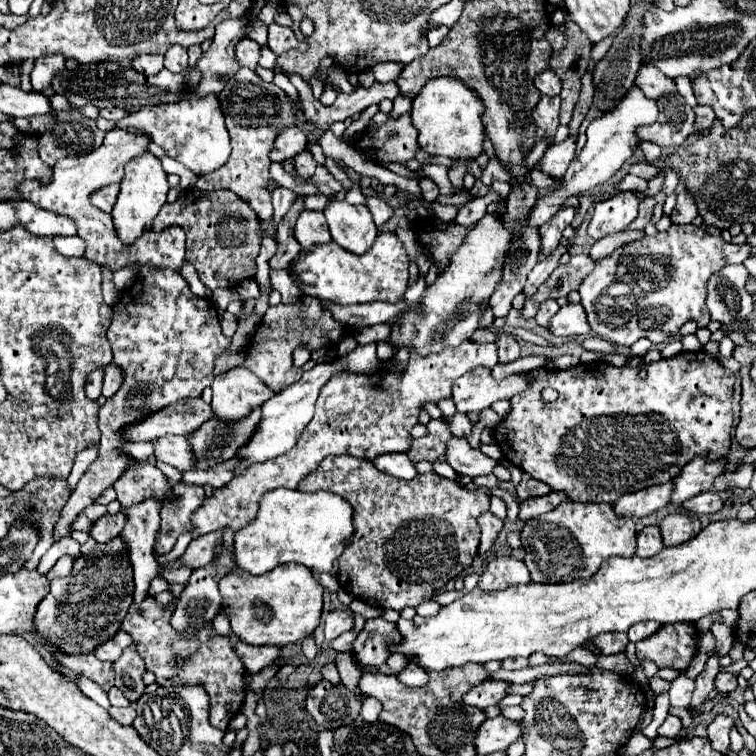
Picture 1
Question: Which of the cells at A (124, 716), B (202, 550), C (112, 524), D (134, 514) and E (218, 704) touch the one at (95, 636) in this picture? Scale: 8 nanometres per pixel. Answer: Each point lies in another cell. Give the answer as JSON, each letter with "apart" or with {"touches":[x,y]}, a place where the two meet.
{"A":"apart","B":"apart","C":{"touches":[109,541]},"D":{"touches":[131,567]},"E":{"touches":[124,616]}}

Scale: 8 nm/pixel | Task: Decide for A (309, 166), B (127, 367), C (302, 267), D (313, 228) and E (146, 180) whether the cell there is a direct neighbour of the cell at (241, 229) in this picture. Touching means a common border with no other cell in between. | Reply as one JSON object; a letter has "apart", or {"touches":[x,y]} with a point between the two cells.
{"A":"apart","B":{"touches":[182,229]},"C":"apart","D":"apart","E":{"touches":[157,214]}}

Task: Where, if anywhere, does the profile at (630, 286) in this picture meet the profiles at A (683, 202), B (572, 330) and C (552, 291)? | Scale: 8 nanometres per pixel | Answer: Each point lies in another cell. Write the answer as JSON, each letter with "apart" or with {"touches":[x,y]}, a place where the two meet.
{"A":{"touches":[682,224]},"B":{"touches":[587,317]},"C":{"touches":[587,275]}}

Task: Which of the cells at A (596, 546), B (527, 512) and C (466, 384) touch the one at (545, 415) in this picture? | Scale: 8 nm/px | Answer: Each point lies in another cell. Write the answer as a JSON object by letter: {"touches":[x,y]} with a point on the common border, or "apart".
{"A":{"touches":[588,501]},"B":{"touches":[561,490]},"C":{"touches":[524,390]}}

